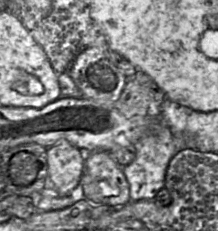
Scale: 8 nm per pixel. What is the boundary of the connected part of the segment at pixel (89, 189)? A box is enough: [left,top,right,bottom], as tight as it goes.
[80,151,130,206]

